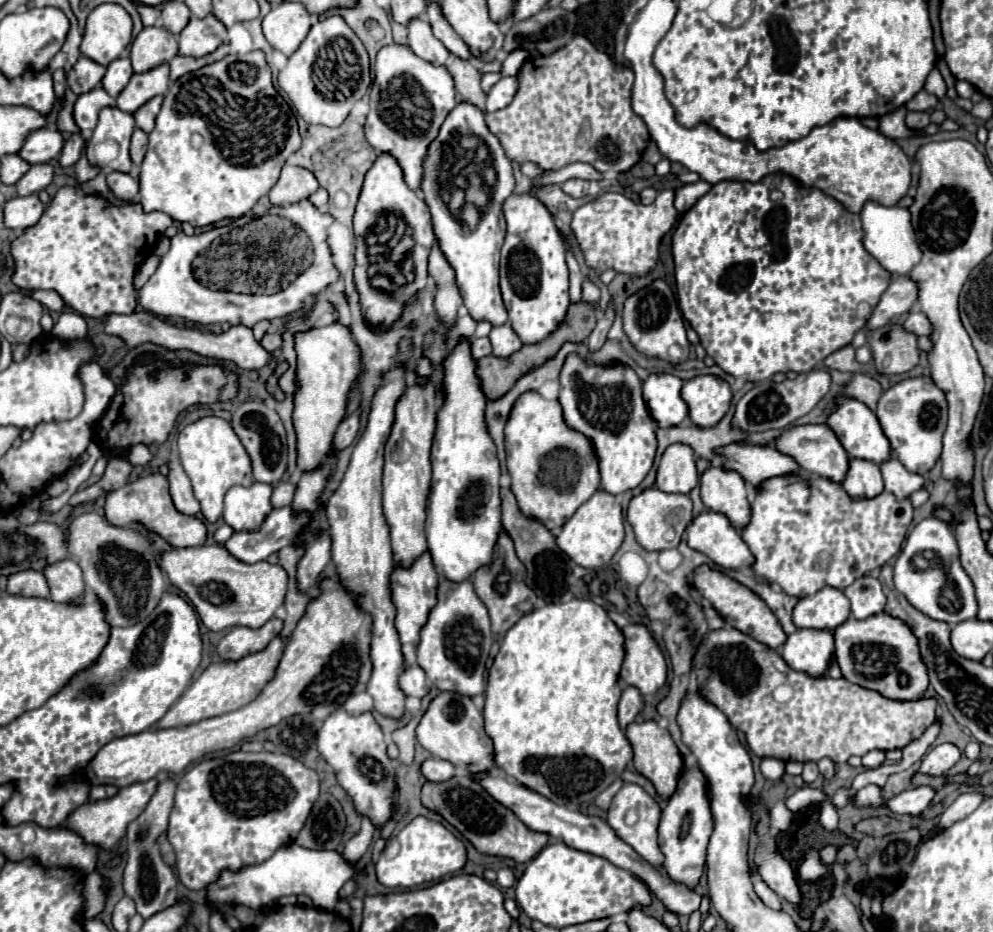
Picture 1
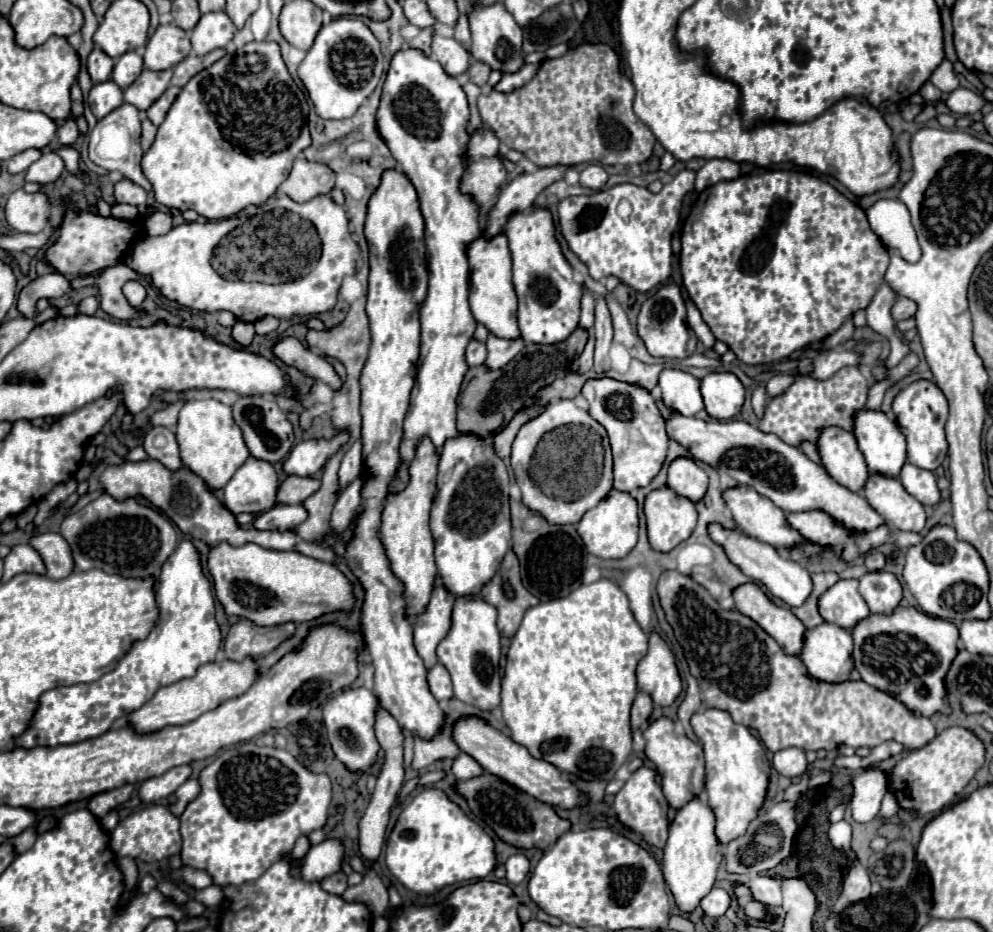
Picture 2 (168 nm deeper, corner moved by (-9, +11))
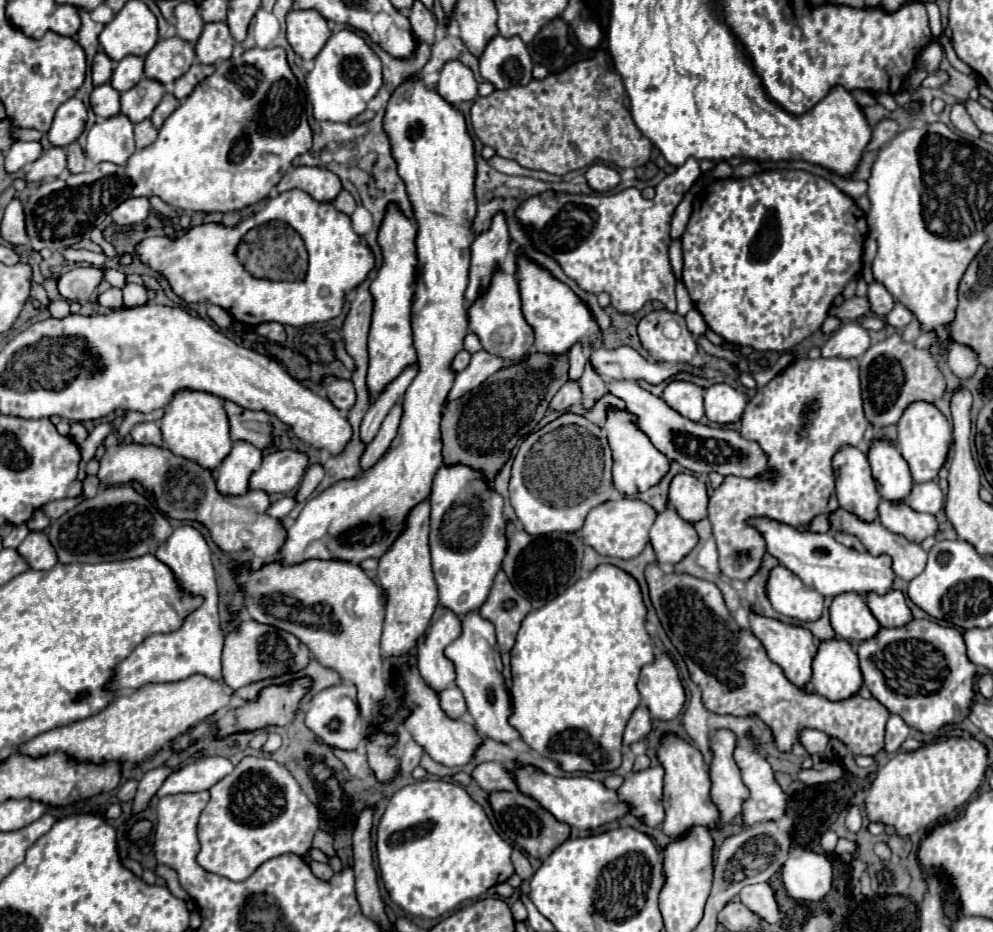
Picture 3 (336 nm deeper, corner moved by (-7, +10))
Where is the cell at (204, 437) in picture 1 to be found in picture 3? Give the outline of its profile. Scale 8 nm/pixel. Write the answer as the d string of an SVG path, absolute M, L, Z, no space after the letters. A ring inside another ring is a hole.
M180 389L174 393L168 409L160 419L160 431L164 445L174 453L200 463L206 469L214 469L232 449L228 417L224 411L224 399L206 391Z

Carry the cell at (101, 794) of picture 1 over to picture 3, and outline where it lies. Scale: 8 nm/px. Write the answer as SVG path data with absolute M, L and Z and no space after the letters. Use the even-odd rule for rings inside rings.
M136 779L126 781L126 783L120 787L120 791L118 791L118 799L120 799L120 801L132 801L134 795L136 795L136 787L138 787L138 781L136 781Z

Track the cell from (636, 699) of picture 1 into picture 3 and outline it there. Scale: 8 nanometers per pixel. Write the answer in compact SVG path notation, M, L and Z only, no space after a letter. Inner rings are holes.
M644 705L636 707L636 711L632 713L628 725L626 725L626 731L624 731L624 745L632 745L636 741L642 741L646 739L646 735L650 733L650 713Z

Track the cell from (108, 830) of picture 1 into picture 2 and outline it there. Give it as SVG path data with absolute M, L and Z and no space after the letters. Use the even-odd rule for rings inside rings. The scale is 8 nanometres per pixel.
M176 766L176 768L168 770L162 776L144 780L140 784L140 788L138 788L140 802L142 804L154 804L154 802L160 802L162 798L174 794L176 788L186 782L186 778L190 776L190 772L192 772L190 766Z

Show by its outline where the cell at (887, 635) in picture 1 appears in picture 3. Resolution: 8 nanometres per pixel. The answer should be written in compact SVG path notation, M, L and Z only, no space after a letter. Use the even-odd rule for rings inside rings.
M914 619L898 629L880 629L870 641L862 641L858 657L864 685L870 689L874 699L878 699L890 713L900 715L908 727L920 733L932 733L944 725L956 725L970 715L970 707L974 703L976 665L966 657L966 645L958 629L942 627L936 621Z

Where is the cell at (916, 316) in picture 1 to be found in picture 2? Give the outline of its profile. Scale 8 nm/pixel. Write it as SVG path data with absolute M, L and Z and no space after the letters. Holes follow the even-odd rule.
M900 298L896 300L894 308L892 308L892 316L894 320L908 320L916 316L916 304L912 304L912 300L908 298Z

